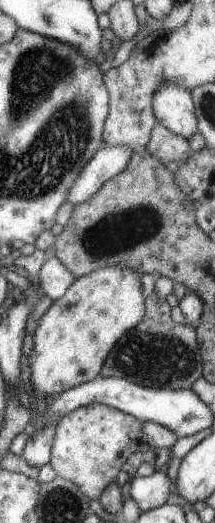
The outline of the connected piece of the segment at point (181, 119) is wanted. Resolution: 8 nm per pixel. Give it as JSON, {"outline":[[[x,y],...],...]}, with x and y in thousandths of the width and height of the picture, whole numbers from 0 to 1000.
{"outline":[[[744,157],[707,180],[707,214],[735,237],[842,260],[884,264],[916,250],[916,229],[884,174],[819,157]]]}

